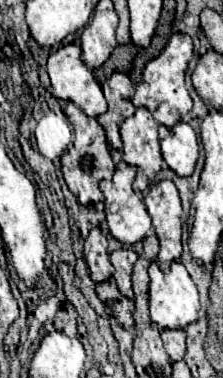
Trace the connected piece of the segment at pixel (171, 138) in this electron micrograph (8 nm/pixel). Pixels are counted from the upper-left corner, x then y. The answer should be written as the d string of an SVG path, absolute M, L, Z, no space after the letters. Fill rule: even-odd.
M178 122L174 128L160 126L160 144L166 164L178 176L192 176L198 160L198 138L190 124Z

